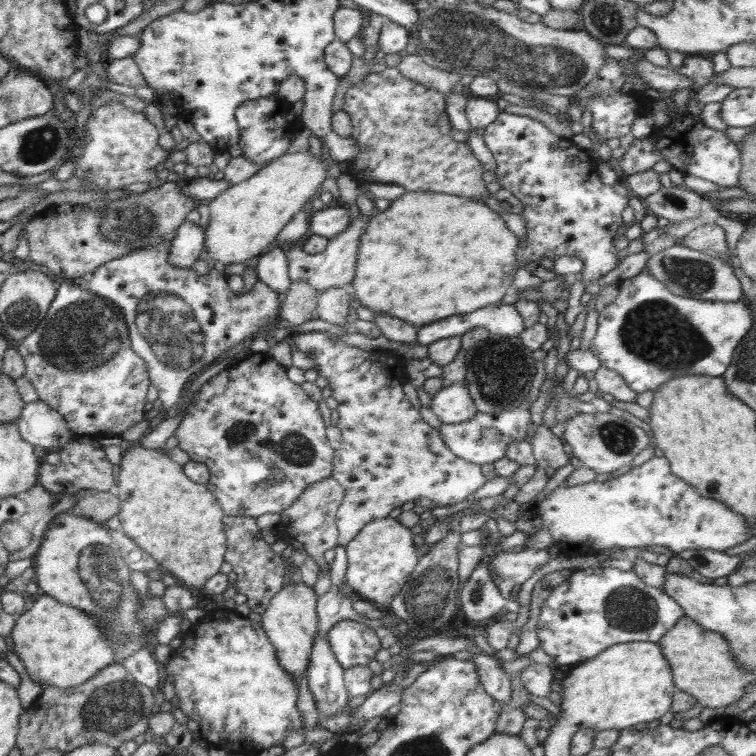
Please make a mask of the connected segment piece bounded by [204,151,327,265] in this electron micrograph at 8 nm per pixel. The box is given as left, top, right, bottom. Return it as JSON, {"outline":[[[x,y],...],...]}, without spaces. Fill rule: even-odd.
{"outline":[[[312,152],[286,153],[272,160],[254,176],[230,185],[210,202],[210,224],[205,229],[204,244],[208,256],[222,264],[253,263],[278,233],[321,192],[327,178],[327,166]]]}

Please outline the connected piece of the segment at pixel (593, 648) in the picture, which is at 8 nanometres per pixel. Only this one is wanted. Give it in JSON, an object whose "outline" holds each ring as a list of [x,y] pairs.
{"outline":[[[599,566],[574,570],[546,598],[536,633],[539,647],[558,666],[595,658],[614,644],[658,643],[684,616],[683,608],[663,590],[644,584],[633,571]]]}

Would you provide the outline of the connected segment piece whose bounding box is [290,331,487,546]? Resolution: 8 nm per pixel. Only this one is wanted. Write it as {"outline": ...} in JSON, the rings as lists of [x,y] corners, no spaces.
{"outline":[[[313,331],[312,333],[300,332],[290,337],[291,346],[294,350],[310,353],[315,360],[315,370],[320,376],[323,376],[328,380],[328,386],[332,389],[331,397],[337,400],[337,411],[339,412],[340,420],[338,420],[337,428],[341,432],[340,448],[335,449],[333,458],[333,471],[331,476],[334,477],[344,488],[345,495],[342,504],[338,507],[337,515],[335,518],[337,529],[339,532],[337,544],[340,546],[346,546],[366,524],[379,518],[384,518],[387,514],[394,510],[394,508],[401,507],[405,502],[414,501],[417,498],[428,498],[431,500],[432,505],[452,506],[452,504],[458,504],[466,500],[474,491],[478,490],[486,481],[487,478],[482,472],[481,465],[466,462],[466,460],[459,459],[447,446],[440,434],[439,430],[432,428],[424,422],[420,416],[420,411],[412,407],[412,403],[408,400],[408,397],[402,391],[402,372],[400,372],[400,362],[402,357],[392,356],[392,354],[378,355],[374,351],[364,351],[357,347],[346,345],[345,343],[338,343],[334,341],[328,332]]]}

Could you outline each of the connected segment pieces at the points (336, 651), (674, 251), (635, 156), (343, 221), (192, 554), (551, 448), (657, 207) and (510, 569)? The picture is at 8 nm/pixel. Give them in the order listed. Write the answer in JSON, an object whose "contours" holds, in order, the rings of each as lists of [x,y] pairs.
{"contours":[[[[352,620],[334,624],[327,640],[336,661],[345,670],[354,666],[368,666],[372,660],[376,660],[377,652],[383,649],[372,626]]],[[[675,244],[653,254],[647,262],[647,270],[654,279],[662,282],[668,287],[668,291],[676,296],[718,302],[736,302],[743,296],[741,284],[734,276],[730,265],[705,252],[692,250],[681,244]]],[[[689,98],[684,111],[669,114],[668,123],[662,127],[655,125],[652,134],[644,140],[635,139],[626,154],[613,165],[626,175],[639,174],[651,170],[654,164],[666,161],[672,169],[684,175],[692,175],[713,182],[719,186],[739,186],[741,152],[739,145],[731,142],[726,131],[718,131],[704,125],[700,118],[702,104]]],[[[328,207],[318,211],[309,210],[308,219],[310,232],[327,239],[340,234],[352,221],[349,210],[346,208]]],[[[142,445],[126,450],[121,456],[115,493],[120,499],[118,520],[121,530],[186,589],[195,591],[215,574],[225,561],[227,538],[224,530],[224,511],[218,499],[210,492],[208,484],[198,484],[184,474],[183,465],[174,462],[160,449]]],[[[542,424],[535,434],[530,444],[533,448],[533,455],[540,462],[540,466],[558,470],[570,462],[572,456],[566,444],[562,438],[554,435],[548,426]]],[[[684,186],[661,187],[656,193],[642,198],[647,212],[669,222],[682,223],[700,215],[704,196]]],[[[529,547],[518,552],[498,552],[492,559],[490,570],[494,576],[498,576],[494,577],[494,582],[501,595],[508,600],[516,584],[524,584],[537,569],[546,566],[550,559],[547,549]]]]}

